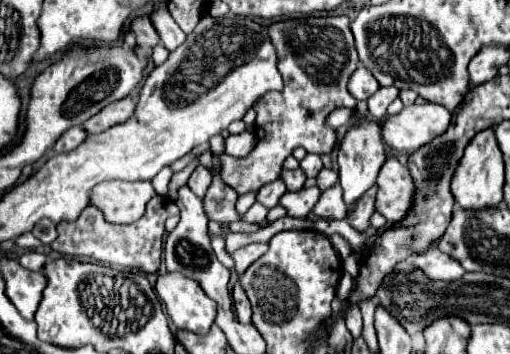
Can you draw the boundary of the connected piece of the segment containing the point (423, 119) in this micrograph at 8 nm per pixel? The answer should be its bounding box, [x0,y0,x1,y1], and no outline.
[382,103,452,153]

